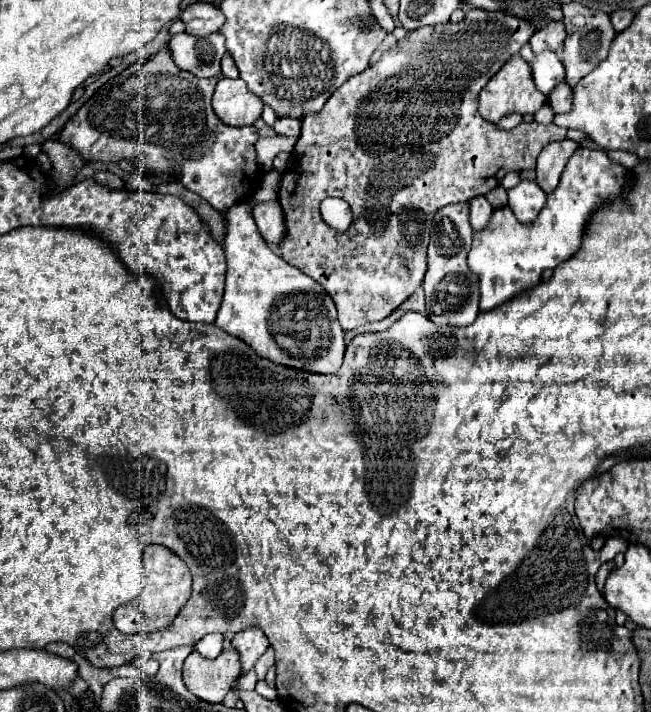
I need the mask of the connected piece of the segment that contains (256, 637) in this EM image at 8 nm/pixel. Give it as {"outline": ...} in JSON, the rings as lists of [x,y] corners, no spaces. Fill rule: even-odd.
{"outline":[[[247,628],[247,630],[237,632],[233,636],[231,644],[237,648],[237,652],[241,656],[243,674],[249,672],[253,668],[253,664],[259,660],[259,656],[263,656],[265,650],[269,648],[269,640],[267,640],[265,632],[261,632],[261,628]]]}

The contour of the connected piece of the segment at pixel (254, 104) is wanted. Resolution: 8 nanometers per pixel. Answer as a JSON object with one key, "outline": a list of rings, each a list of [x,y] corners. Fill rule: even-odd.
{"outline":[[[221,78],[215,86],[211,106],[217,118],[229,126],[251,126],[261,118],[263,110],[261,100],[245,88],[241,78]]]}

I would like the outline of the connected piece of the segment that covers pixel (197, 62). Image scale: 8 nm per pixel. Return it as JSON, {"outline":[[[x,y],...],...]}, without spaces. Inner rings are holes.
{"outline":[[[187,32],[169,40],[175,64],[199,78],[221,78],[221,58],[225,54],[225,38],[217,32],[205,38]]]}

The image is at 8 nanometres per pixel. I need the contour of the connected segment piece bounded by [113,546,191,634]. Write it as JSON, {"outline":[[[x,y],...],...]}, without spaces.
{"outline":[[[145,546],[143,568],[145,568],[145,574],[151,582],[145,586],[143,594],[137,600],[119,606],[113,614],[113,624],[123,634],[155,632],[155,630],[167,628],[191,596],[191,572],[189,572],[189,568],[185,566],[185,562],[181,562],[181,558],[177,554],[167,550],[165,546]]]}

